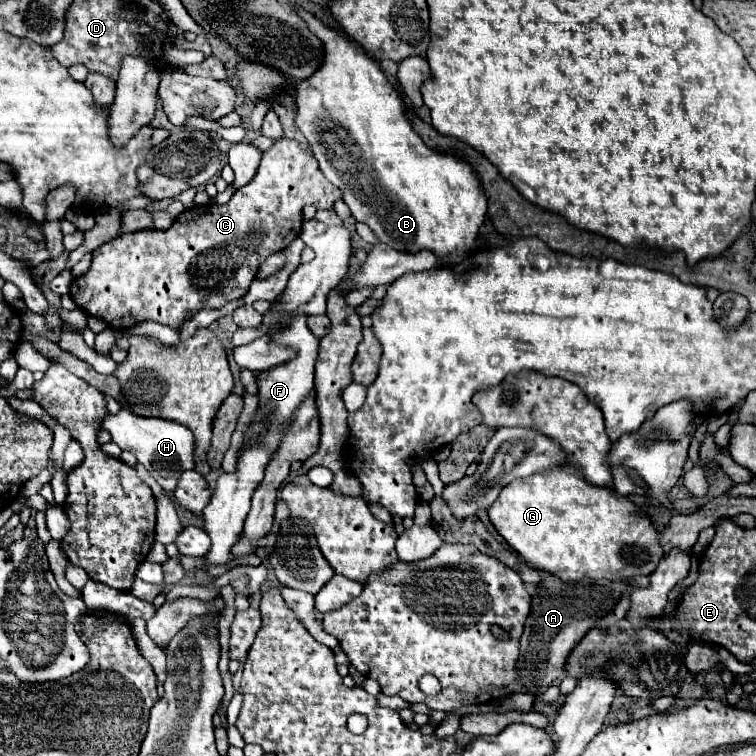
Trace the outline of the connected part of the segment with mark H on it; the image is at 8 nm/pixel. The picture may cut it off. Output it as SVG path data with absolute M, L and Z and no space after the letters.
M121 409L119 413L105 413L99 427L107 431L121 447L121 451L131 451L137 455L137 461L153 475L153 479L167 491L171 493L177 487L177 481L183 471L193 469L193 449L195 441L191 431L183 427L181 423L165 421L165 419L155 419L155 417L137 417L131 415L127 409Z

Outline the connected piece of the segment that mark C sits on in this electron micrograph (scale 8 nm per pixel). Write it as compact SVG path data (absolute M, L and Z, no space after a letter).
M281 137L273 147L263 151L257 175L251 183L237 189L229 203L205 207L195 205L183 211L167 231L147 229L125 233L101 245L93 251L89 271L83 277L73 279L69 295L81 311L105 321L119 333L141 321L157 321L179 331L183 323L201 309L221 309L223 305L245 297L259 265L271 253L285 249L299 235L303 207L315 205L315 209L331 209L337 199L343 199L343 191L325 179L311 145L303 149L299 141Z

